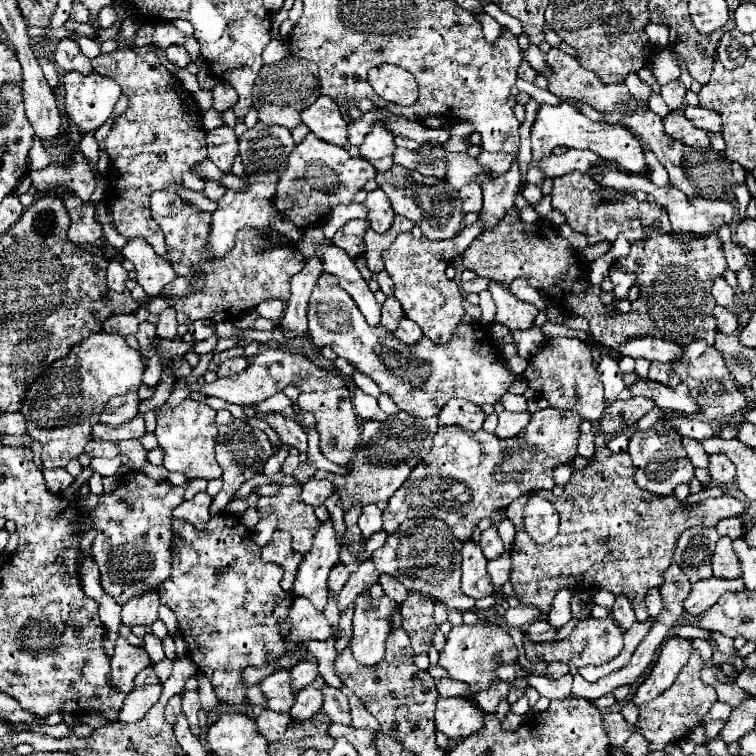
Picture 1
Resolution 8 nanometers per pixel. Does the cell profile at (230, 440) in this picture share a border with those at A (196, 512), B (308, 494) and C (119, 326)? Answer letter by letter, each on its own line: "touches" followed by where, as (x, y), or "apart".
A: touches (209, 507)
B: apart
C: apart

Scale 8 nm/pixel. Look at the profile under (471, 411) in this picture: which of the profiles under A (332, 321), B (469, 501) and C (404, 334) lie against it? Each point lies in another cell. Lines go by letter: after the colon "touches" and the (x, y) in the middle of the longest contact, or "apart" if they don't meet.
A: touches (459, 398)
B: touches (461, 427)
C: apart

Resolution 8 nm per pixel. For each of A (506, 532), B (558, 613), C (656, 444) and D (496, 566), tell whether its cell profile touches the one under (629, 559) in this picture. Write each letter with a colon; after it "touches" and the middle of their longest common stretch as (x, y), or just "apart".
A: touches (513, 542)
B: touches (555, 595)
C: touches (638, 484)
D: touches (511, 566)

